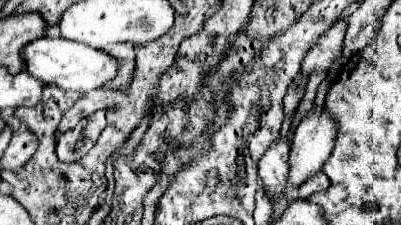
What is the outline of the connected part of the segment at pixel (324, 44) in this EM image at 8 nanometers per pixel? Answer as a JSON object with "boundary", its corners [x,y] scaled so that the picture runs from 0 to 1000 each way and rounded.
{"boundary":[[[840,84],[835,120],[825,120],[825,138],[815,138],[815,156],[800,156],[786,182],[786,200],[776,209],[776,227],[766,227],[766,244],[756,262],[756,333],[771,342],[776,316],[820,307],[825,280],[845,262],[860,129],[865,129],[860,93]]]}

